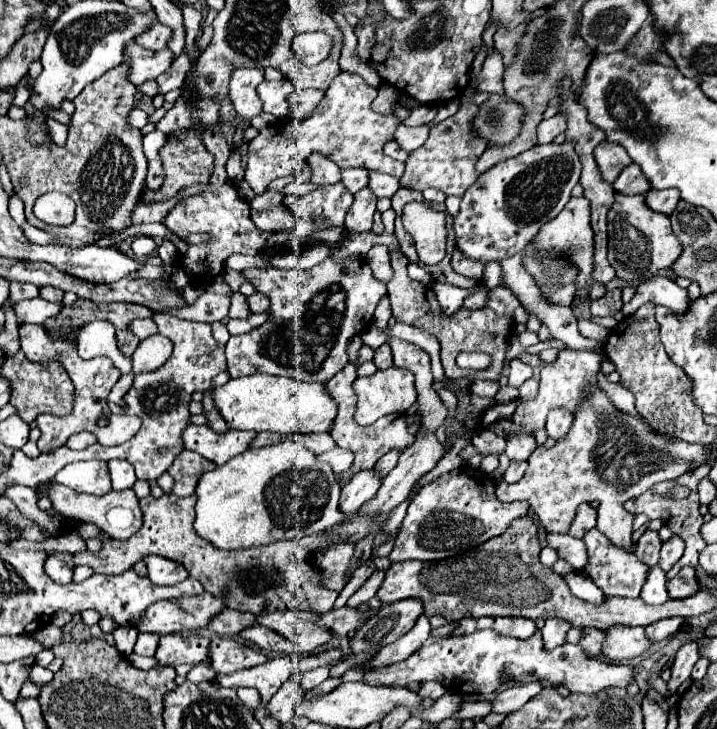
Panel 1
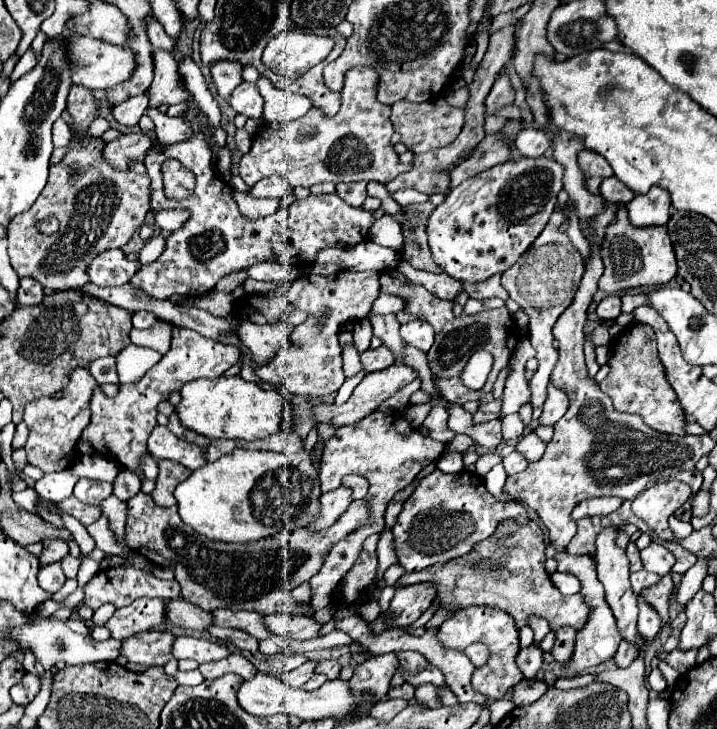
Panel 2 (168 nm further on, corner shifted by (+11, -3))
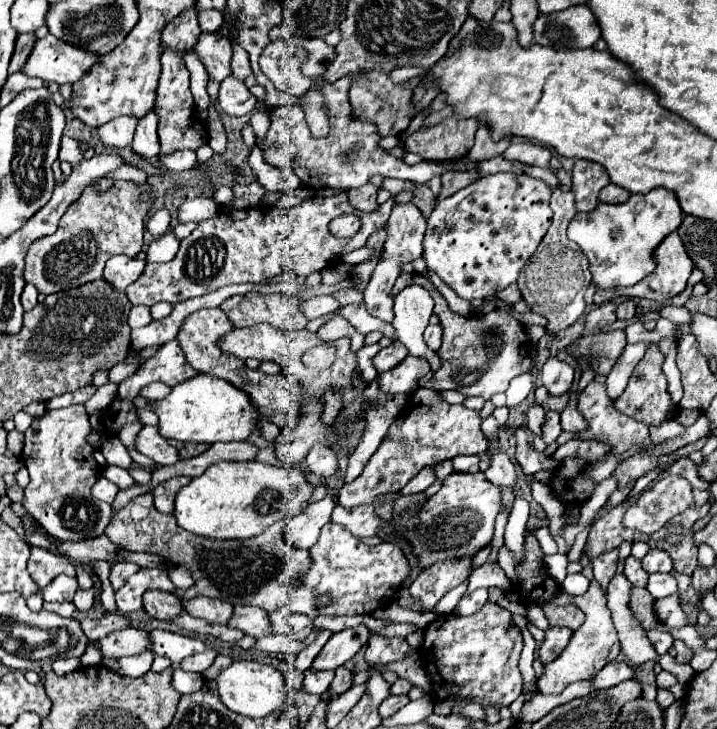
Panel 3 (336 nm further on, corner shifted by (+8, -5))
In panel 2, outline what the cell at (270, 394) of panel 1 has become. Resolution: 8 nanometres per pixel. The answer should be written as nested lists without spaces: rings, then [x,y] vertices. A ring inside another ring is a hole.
[[[236,377],[194,379],[180,389],[180,403],[174,407],[180,423],[210,439],[244,439],[254,441],[282,431],[284,401],[278,391],[262,391],[258,385]]]

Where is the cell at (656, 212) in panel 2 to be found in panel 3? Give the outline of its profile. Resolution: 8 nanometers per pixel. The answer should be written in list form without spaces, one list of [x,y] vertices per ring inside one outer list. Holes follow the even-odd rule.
[[[657,187],[647,195],[631,195],[629,201],[621,205],[599,203],[593,211],[577,213],[567,229],[567,235],[587,255],[589,271],[597,289],[609,291],[613,287],[635,285],[647,273],[651,273],[655,269],[655,261],[651,259],[653,249],[669,233],[673,233],[681,225],[681,221],[683,211],[677,203],[675,193]]]

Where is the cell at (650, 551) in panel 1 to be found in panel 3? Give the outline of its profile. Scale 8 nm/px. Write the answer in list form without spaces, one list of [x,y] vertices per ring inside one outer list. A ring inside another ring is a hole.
[[[633,555],[627,557],[623,573],[625,573],[627,579],[631,581],[631,585],[635,585],[635,587],[645,587],[645,583],[647,583],[647,571],[641,569],[641,561],[635,559]]]

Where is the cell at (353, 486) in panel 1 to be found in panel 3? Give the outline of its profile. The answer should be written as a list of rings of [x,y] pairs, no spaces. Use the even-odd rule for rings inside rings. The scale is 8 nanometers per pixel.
[[[325,495],[321,501],[311,503],[305,513],[291,517],[285,527],[287,543],[293,547],[301,547],[301,549],[313,547],[319,539],[323,525],[331,523],[333,507],[335,507],[333,495]]]

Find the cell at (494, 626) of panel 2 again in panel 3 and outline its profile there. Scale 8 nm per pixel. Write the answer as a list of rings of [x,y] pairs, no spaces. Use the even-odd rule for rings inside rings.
[[[487,601],[481,611],[469,617],[457,613],[439,615],[425,629],[425,645],[419,647],[419,659],[421,663],[425,661],[425,671],[433,681],[433,701],[449,697],[461,701],[471,697],[483,707],[503,707],[511,705],[523,691],[523,677],[517,667],[521,649],[523,637],[519,627],[513,623],[511,613],[497,603]]]

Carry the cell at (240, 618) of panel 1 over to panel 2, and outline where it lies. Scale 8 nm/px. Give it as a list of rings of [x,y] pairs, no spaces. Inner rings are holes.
[[[170,599],[166,605],[166,619],[172,625],[192,629],[192,631],[204,631],[204,627],[212,625],[212,617],[208,611],[188,603],[186,599]]]

